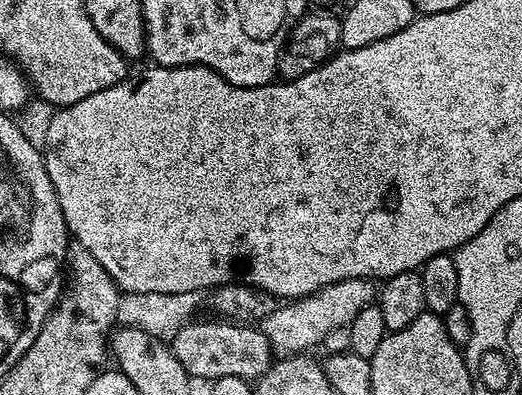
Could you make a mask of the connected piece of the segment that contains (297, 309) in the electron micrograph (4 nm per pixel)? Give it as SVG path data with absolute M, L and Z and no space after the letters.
M341 279L324 289L302 299L292 299L275 306L268 317L264 317L260 330L268 337L270 350L275 356L289 357L309 352L309 347L322 343L333 331L349 328L352 317L360 309L371 306L376 299L376 287L369 279Z

